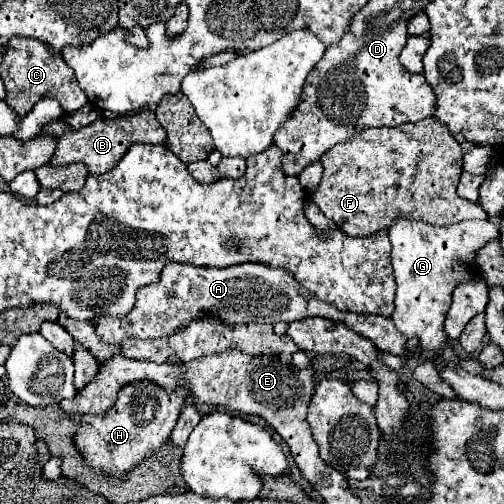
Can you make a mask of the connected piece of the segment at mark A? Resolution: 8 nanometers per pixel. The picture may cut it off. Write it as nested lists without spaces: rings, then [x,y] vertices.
[[[168,262],[160,274],[158,284],[142,286],[136,292],[134,308],[124,318],[102,316],[98,320],[98,332],[108,344],[120,344],[120,340],[126,340],[128,336],[154,340],[156,336],[172,334],[174,330],[188,324],[188,320],[194,320],[204,312],[210,316],[220,316],[228,324],[276,324],[322,316],[342,322],[344,326],[348,326],[348,330],[368,338],[382,352],[412,358],[406,348],[408,338],[396,330],[390,318],[340,312],[336,306],[322,302],[308,290],[300,288],[290,270],[258,262],[244,262],[228,268],[200,268],[192,264]]]

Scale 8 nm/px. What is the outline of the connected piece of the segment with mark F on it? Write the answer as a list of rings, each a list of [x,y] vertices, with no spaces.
[[[436,118],[394,128],[362,130],[324,152],[320,162],[324,174],[312,200],[348,236],[368,236],[388,230],[400,214],[434,226],[488,218],[480,204],[456,194],[462,172],[462,150],[448,128]]]

